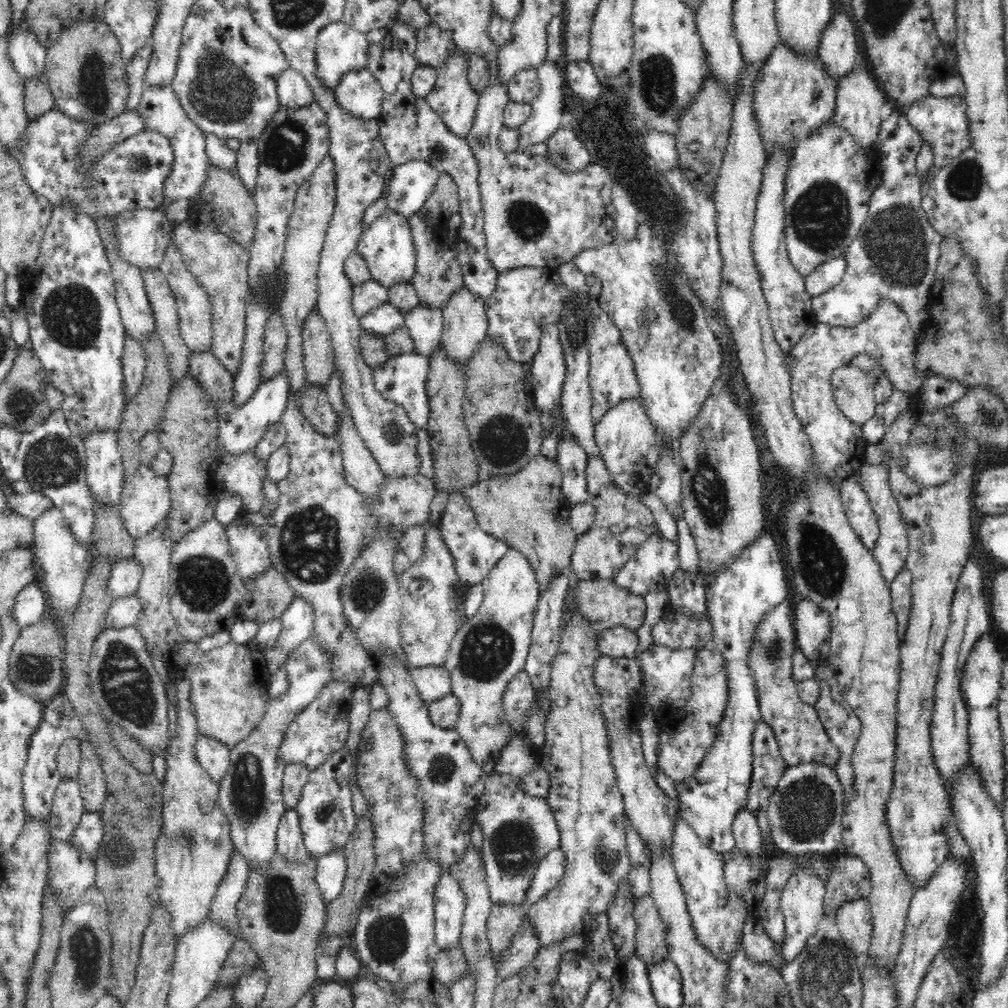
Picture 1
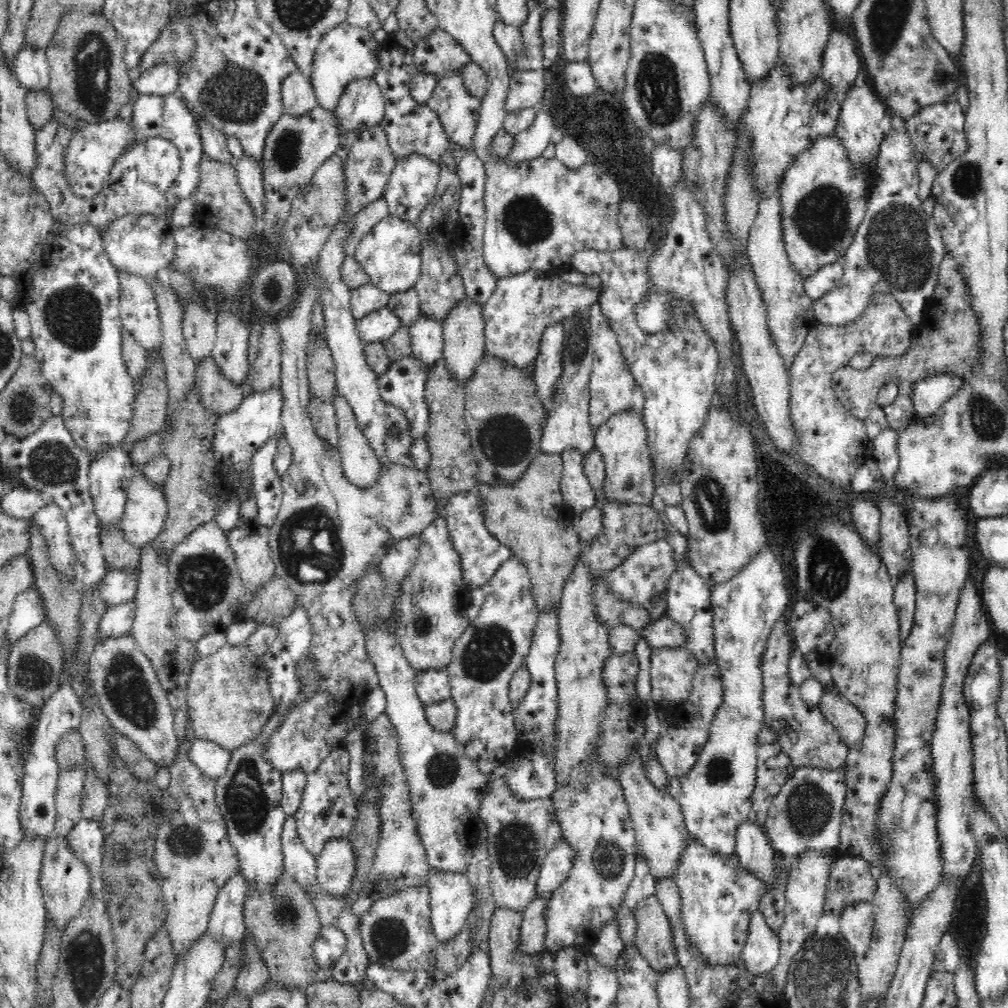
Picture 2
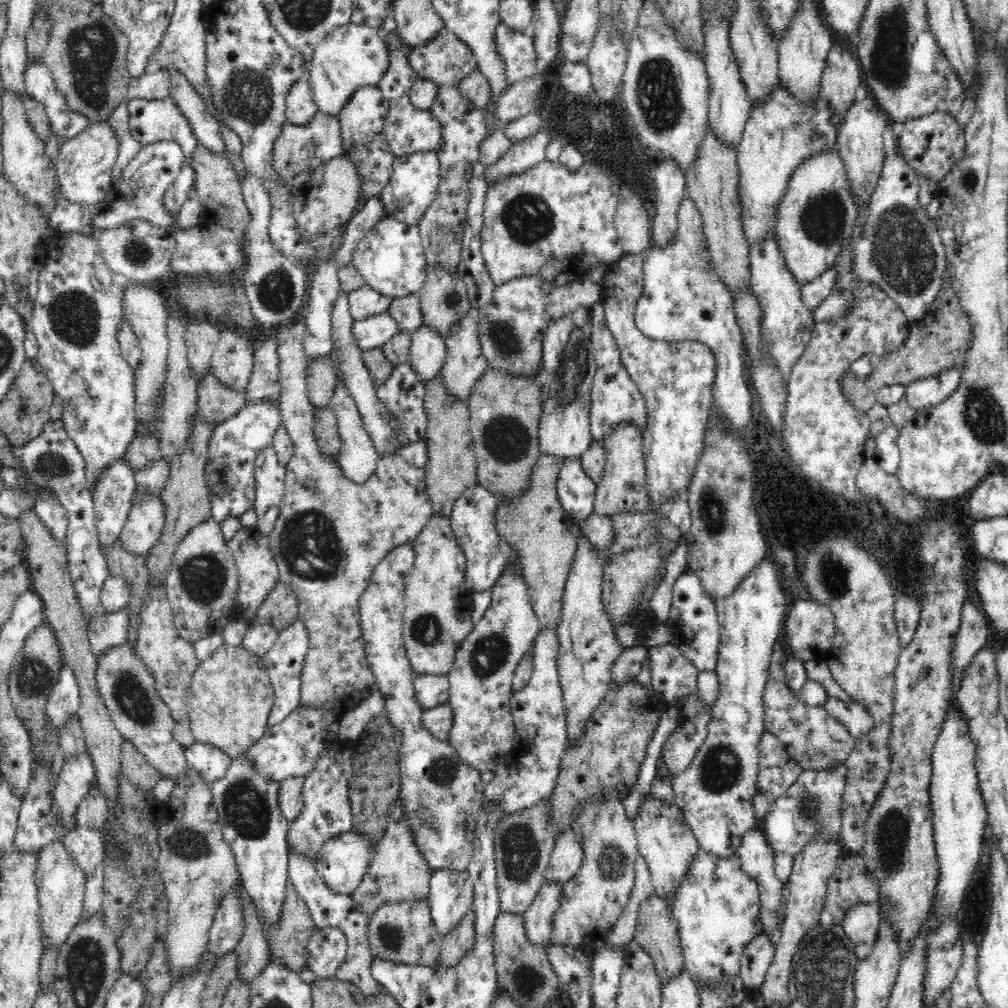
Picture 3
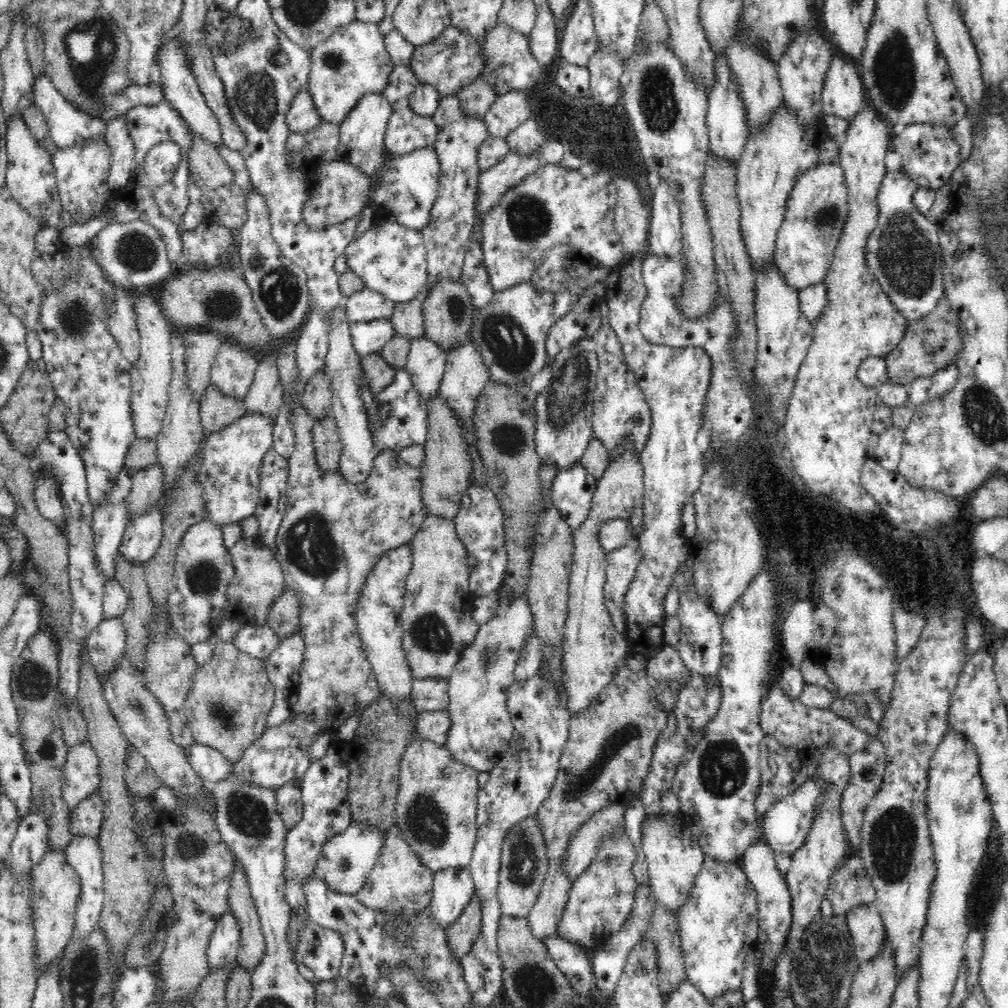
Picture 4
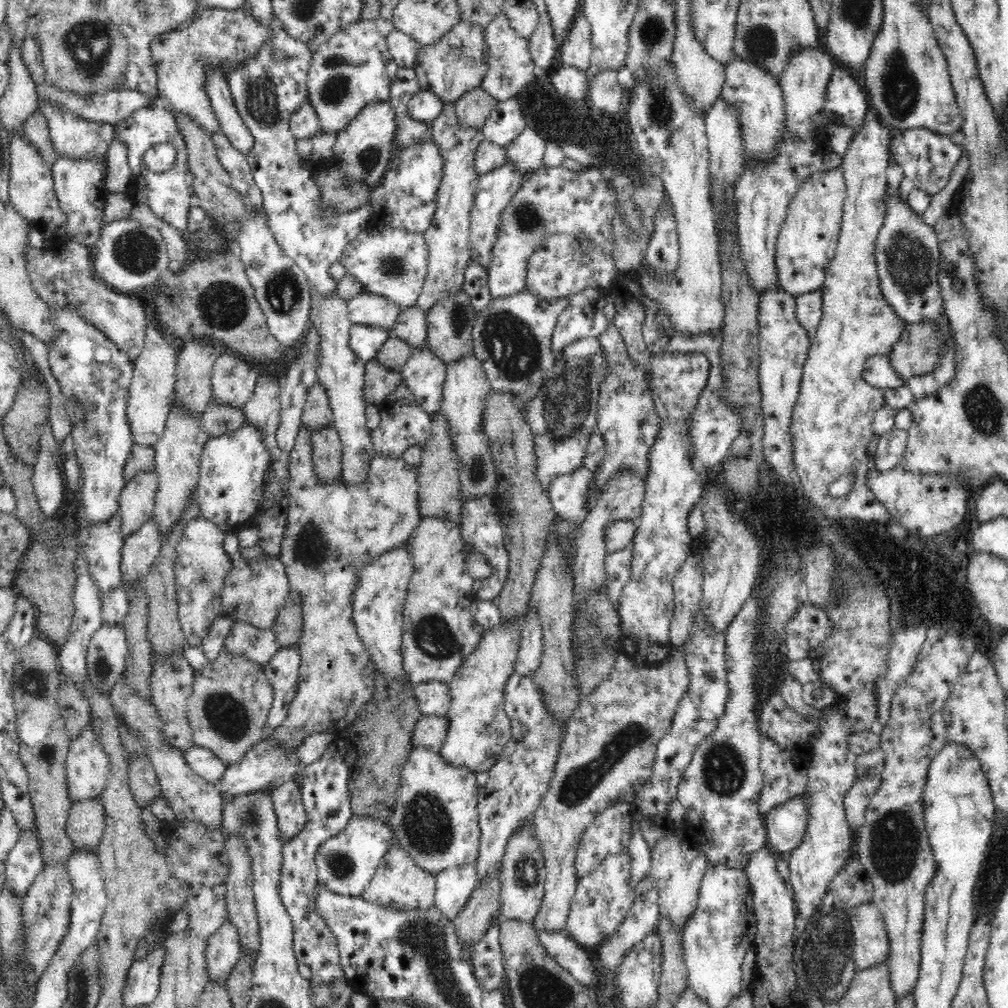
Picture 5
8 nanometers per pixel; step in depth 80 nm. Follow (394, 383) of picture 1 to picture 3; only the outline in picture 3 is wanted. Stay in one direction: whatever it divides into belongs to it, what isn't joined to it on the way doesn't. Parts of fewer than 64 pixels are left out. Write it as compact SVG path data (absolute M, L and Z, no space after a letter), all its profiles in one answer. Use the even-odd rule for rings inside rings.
M408 362L395 365L388 380L377 386L378 399L384 403L386 409L390 411L390 415L396 415L396 423L399 424L397 442L401 447L425 440L428 425L428 415L424 406L425 385L424 381L420 379L420 375Z

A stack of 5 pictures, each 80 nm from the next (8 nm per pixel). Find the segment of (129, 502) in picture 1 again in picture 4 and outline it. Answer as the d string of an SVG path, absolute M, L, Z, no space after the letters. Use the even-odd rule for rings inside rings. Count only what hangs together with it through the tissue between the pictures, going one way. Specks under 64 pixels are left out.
M158 505L144 514L129 518L119 552L133 564L145 565L158 550L163 539L163 512Z

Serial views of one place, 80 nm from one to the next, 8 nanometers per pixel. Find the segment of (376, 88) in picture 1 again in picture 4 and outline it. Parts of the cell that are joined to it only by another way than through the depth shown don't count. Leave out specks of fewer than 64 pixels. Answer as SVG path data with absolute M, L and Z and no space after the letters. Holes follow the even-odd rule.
M364 94L340 124L338 157L366 175L374 176L386 157L385 134L391 114L391 104L381 94Z

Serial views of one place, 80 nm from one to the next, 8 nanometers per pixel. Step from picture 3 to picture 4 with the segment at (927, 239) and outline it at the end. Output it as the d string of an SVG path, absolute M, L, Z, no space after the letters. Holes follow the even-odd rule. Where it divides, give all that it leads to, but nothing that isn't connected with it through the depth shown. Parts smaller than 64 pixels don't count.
M902 168L895 173L885 172L877 194L878 226L868 236L865 250L866 266L870 274L876 277L884 292L888 294L892 303L896 305L898 311L908 322L920 321L921 318L930 314L935 309L940 297L944 295L944 277L942 277L944 259L939 243L939 231L934 222L926 218L926 215L916 209L916 205L912 203L912 194L918 191L920 189L916 183L908 178Z

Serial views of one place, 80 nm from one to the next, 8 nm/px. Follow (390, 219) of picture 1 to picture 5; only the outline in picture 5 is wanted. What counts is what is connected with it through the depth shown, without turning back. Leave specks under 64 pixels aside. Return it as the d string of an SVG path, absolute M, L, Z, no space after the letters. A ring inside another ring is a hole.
M385 224L364 230L346 245L339 260L346 267L346 272L361 282L364 292L378 294L401 307L409 307L417 304L422 292L427 277L428 255L424 236Z

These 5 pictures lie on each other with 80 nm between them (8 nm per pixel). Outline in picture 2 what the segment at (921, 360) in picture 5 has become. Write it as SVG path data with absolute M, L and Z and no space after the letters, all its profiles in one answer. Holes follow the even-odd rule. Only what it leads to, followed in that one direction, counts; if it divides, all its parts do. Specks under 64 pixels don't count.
M948 251L940 265L938 284L932 300L938 302L942 318L940 322L932 322L930 330L912 330L912 340L906 354L896 358L876 357L867 369L858 370L848 365L832 375L831 385L837 399L856 418L866 420L870 416L871 410L876 408L879 390L887 382L902 380L915 383L935 374L957 374L964 380L972 372L980 352L982 329L976 311L972 309L972 301L968 300L968 285L964 281L962 269Z

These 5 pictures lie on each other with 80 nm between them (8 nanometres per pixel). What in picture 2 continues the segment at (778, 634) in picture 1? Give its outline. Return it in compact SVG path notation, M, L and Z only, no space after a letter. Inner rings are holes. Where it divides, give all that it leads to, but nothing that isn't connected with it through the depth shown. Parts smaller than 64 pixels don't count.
M782 616L775 622L770 636L767 638L766 650L761 658L761 671L763 674L763 704L764 720L770 729L776 733L778 742L781 744L784 754L790 757L791 764L796 767L818 767L826 770L840 769L846 762L850 749L839 739L839 734L822 715L822 711L817 705L807 704L802 699L799 687L792 684L788 662L794 649L790 630L788 628L786 616Z

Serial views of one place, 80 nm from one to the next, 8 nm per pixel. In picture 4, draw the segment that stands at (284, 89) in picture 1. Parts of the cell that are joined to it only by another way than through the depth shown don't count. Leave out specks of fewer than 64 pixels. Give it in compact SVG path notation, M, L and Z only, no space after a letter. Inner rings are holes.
M309 84L302 86L302 92L296 94L285 116L289 128L298 133L305 133L314 129L321 121L320 113L316 109L308 86Z

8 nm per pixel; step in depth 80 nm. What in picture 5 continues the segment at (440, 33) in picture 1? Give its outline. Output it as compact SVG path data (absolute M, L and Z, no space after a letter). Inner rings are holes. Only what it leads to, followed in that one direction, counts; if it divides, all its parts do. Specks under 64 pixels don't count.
M472 23L456 24L439 41L420 47L413 69L416 71L419 86L430 90L443 103L455 103L468 90L474 90L483 83L488 72L489 50L485 45L485 30Z

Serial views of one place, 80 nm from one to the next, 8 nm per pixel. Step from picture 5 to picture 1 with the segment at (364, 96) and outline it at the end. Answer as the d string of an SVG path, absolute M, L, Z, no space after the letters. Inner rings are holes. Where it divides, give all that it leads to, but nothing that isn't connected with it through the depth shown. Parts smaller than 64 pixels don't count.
M343 21L332 22L320 30L316 45L316 75L333 94L344 74L367 67L370 43L366 37Z

